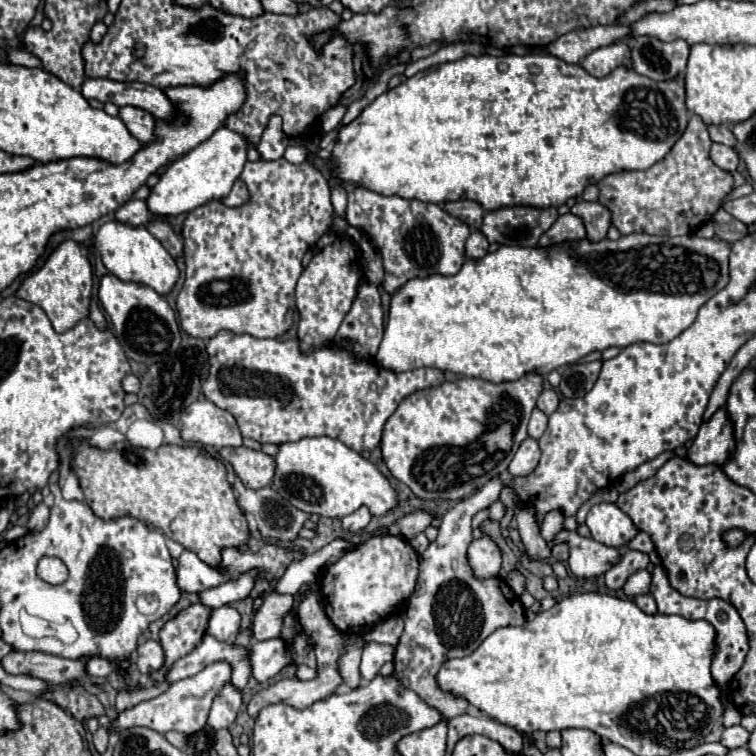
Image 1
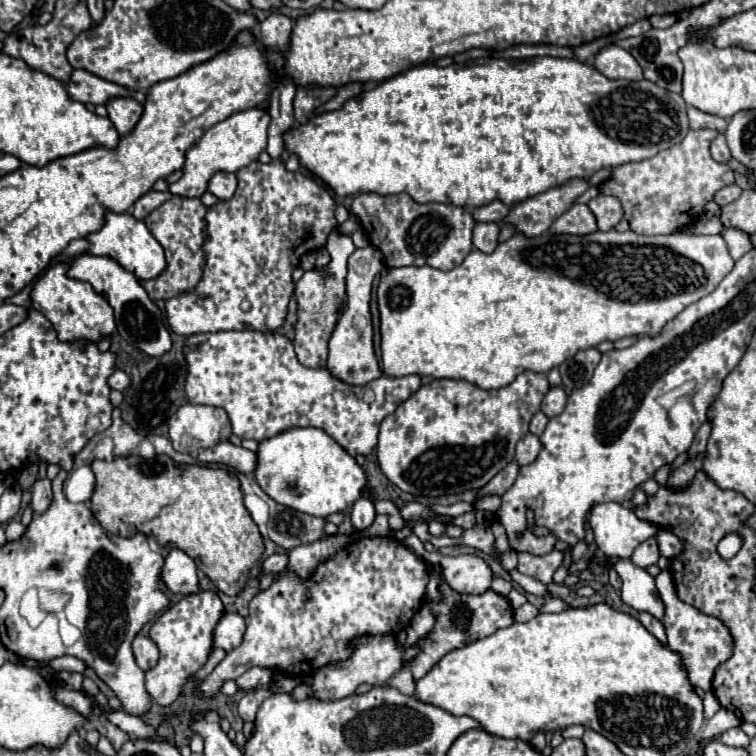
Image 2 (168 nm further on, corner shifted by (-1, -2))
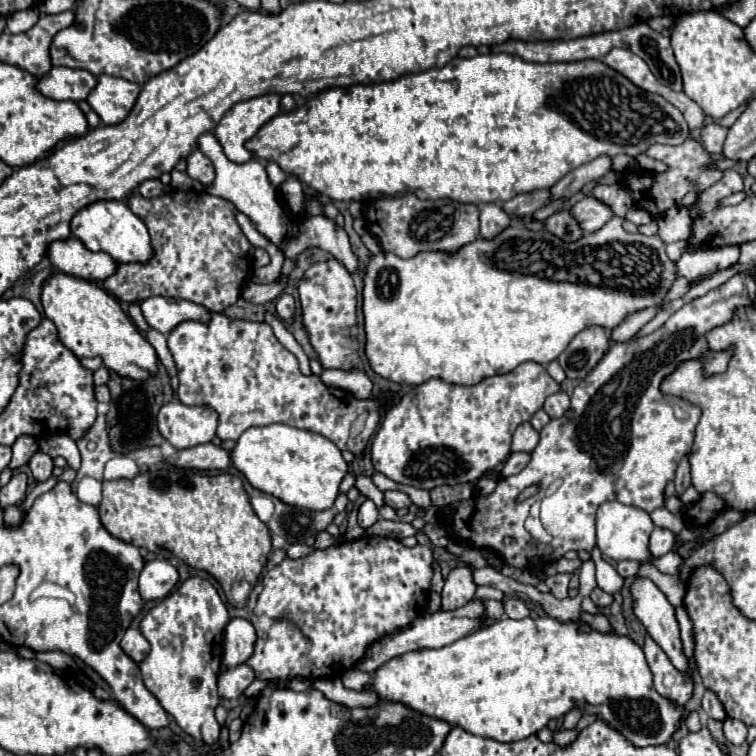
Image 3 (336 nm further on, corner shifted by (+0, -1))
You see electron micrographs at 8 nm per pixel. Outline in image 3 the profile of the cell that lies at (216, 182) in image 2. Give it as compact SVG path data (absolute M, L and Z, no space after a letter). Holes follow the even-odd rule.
M194 150L186 158L186 162L188 162L188 170L186 170L188 176L192 176L194 180L198 180L206 186L210 186L214 182L214 166L212 166L210 158L204 156L200 150Z

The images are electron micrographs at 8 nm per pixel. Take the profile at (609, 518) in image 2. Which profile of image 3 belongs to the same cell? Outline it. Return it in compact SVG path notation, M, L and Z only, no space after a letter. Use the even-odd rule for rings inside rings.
M606 502L596 512L596 544L600 552L616 562L620 560L652 560L648 552L648 540L638 540L634 544L634 532L652 532L654 522L648 512L638 510L634 506L624 506L620 502Z

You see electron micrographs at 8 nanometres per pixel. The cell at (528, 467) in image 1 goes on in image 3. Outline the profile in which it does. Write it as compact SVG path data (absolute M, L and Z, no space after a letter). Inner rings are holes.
M524 422L512 436L512 452L532 452L538 444L538 432Z

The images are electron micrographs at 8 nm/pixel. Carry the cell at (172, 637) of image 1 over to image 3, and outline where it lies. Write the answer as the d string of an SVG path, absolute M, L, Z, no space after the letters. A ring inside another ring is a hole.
M188 578L154 606L140 624L140 632L152 646L150 654L140 662L144 686L188 736L210 748L220 738L220 724L214 718L220 702L216 680L222 664L222 630L228 620L228 610L216 588L204 578Z

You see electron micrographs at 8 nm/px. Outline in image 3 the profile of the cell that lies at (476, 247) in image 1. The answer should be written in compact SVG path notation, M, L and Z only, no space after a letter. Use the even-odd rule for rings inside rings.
M484 204L480 210L480 238L492 240L510 226L510 216L500 204Z

